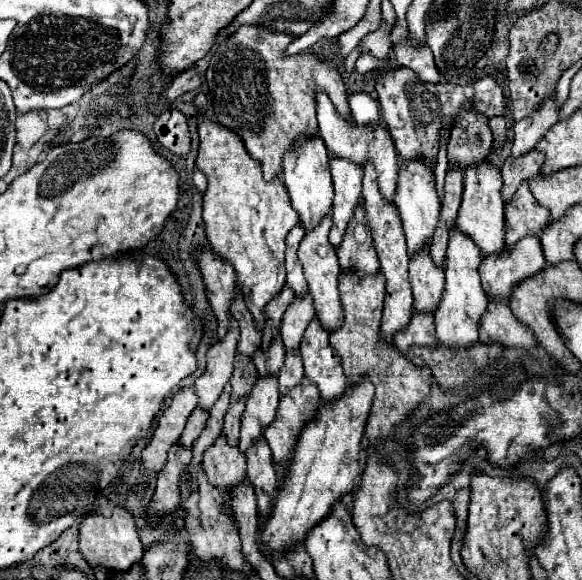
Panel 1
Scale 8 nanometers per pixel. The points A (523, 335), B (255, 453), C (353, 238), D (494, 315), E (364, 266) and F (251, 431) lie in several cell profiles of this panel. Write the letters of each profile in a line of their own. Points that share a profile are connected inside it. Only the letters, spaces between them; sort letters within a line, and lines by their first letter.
A D
B
C E
F

